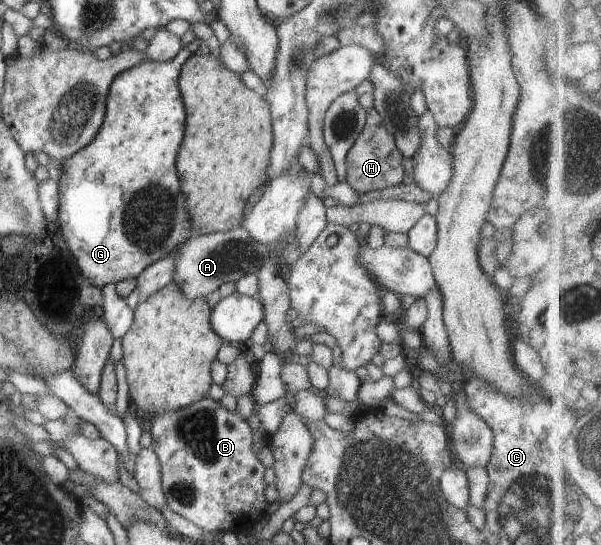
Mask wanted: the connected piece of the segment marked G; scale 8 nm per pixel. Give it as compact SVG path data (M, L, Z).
M195 39L191 44L187 44L173 59L160 61L142 61L134 68L121 72L110 86L110 90L106 101L105 119L99 133L95 139L82 150L79 150L74 156L67 161L61 163L61 178L58 181L59 187L59 212L57 216L57 227L61 230L63 239L67 242L71 254L77 260L77 266L82 276L89 281L91 286L97 288L105 288L109 284L116 285L124 280L136 279L147 266L164 259L173 250L177 249L185 240L192 238L191 222L189 222L189 214L187 214L187 204L185 204L185 196L181 194L181 184L177 178L177 168L175 168L175 160L177 160L177 152L179 152L179 144L183 142L183 134L185 134L185 114L181 94L178 88L177 80L180 76L183 64L197 52L201 44L201 40Z

